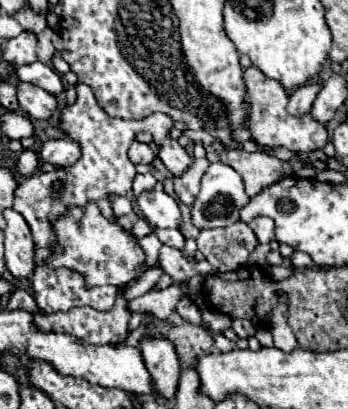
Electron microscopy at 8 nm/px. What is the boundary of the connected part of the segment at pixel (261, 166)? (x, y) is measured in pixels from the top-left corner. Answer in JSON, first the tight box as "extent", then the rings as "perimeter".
{"extent":[225,150,283,196],"perimeter":[[[227,150],[225,162],[233,166],[245,184],[247,196],[259,194],[263,188],[275,184],[275,180],[283,178],[281,160],[269,154],[259,152],[243,152],[243,150]]]}

